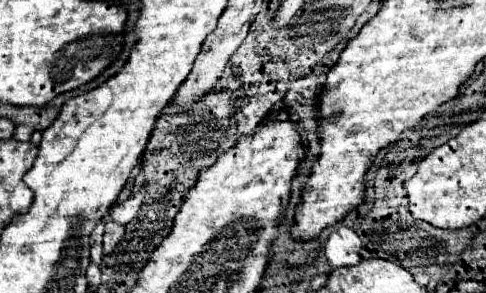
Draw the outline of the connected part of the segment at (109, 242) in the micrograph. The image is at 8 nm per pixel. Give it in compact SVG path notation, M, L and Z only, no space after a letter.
M106 220L106 232L104 232L104 254L110 254L116 244L122 240L124 236L124 226L120 226L118 222L108 222Z

